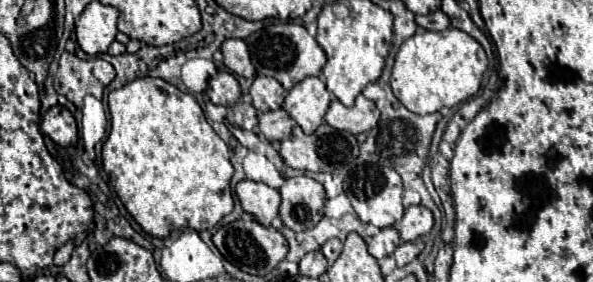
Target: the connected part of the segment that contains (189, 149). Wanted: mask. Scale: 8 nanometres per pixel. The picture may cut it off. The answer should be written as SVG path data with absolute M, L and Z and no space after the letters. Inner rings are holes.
M141 77L109 93L111 129L103 143L103 169L119 199L141 229L153 237L167 237L173 229L203 231L215 227L233 209L231 153L225 141L205 121L197 99L163 79Z

